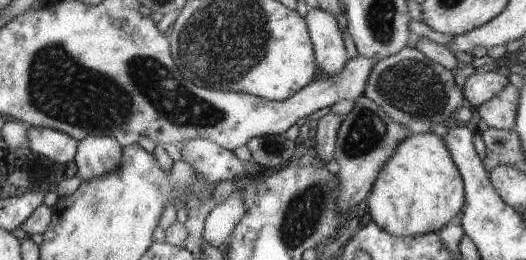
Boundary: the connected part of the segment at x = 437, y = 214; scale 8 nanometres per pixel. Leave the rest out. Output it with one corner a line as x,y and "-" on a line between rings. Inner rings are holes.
432,133
411,134
406,141
399,141
392,159
380,172
371,194
368,196
368,209
372,221
389,234
399,237
412,237
438,233
442,228
466,208
467,194
464,194
465,180
460,172
447,142
442,136

